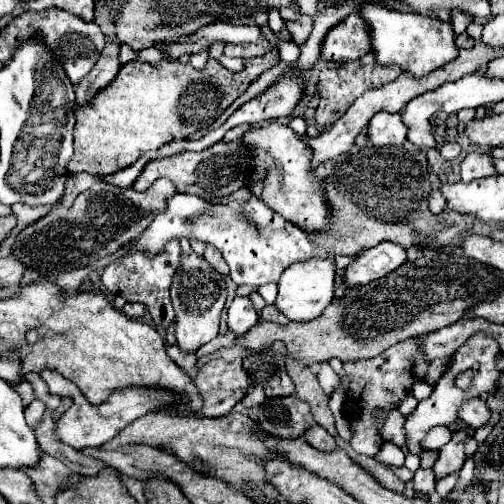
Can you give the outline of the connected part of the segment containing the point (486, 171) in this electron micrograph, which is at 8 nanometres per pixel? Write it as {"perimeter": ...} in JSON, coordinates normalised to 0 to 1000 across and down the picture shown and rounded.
{"perimeter":[[[938,300],[915,319],[915,355],[923,363],[950,355],[950,351],[970,351],[970,347],[982,347],[982,335],[978,335],[974,312],[966,304]]]}

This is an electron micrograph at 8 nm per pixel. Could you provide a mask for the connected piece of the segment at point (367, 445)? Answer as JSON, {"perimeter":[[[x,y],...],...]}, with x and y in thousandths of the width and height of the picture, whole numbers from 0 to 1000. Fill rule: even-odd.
{"perimeter":[[[808,673],[800,681],[788,681],[740,712],[685,720],[685,748],[677,748],[677,768],[685,772],[681,808],[696,831],[696,855],[700,855],[696,887],[708,899],[740,907],[752,895],[760,871],[748,855],[748,843],[760,835],[760,823],[788,804],[792,792],[815,780],[815,764],[839,752],[847,720],[851,716],[831,692],[831,673]],[[744,812],[752,815],[748,827],[740,823]]]}

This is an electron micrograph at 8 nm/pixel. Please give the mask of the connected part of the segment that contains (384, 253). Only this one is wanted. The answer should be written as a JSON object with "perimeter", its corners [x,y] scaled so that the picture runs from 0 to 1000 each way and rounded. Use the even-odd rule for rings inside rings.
{"perimeter":[[[760,478],[740,494],[728,494],[712,502],[700,522],[685,530],[681,562],[685,573],[728,565],[752,550],[764,550],[792,526],[800,526],[808,514],[804,494],[796,486],[784,486],[776,478]]]}

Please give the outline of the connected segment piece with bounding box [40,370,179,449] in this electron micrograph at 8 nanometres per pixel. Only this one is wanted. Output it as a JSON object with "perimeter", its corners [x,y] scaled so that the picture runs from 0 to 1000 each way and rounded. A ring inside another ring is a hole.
{"perimeter":[[[91,734],[79,742],[91,758],[97,780],[119,788],[139,786],[145,790],[145,804],[109,835],[109,867],[133,883],[141,883],[145,891],[169,891],[169,887],[196,887],[212,875],[220,875],[244,847],[252,847],[260,835],[284,827],[296,815],[315,815],[327,812],[343,800],[351,800],[351,784],[347,780],[323,780],[315,772],[240,772],[232,780],[224,780],[212,800],[200,800],[196,808],[177,804],[177,796],[157,780],[155,768],[135,752],[129,752],[111,736]]]}

